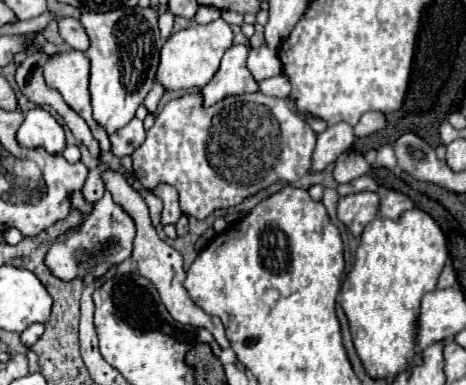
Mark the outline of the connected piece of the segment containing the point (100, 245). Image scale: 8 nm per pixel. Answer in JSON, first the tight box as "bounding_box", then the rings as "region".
{"bounding_box":[44,191,136,283],"region":[[[104,191],[104,197],[92,205],[92,213],[82,219],[78,229],[68,229],[56,237],[54,245],[44,255],[44,265],[60,281],[74,281],[76,277],[84,283],[96,281],[116,267],[116,263],[122,263],[132,255],[134,235],[136,229],[132,217],[118,203],[114,203],[108,191]]]}

